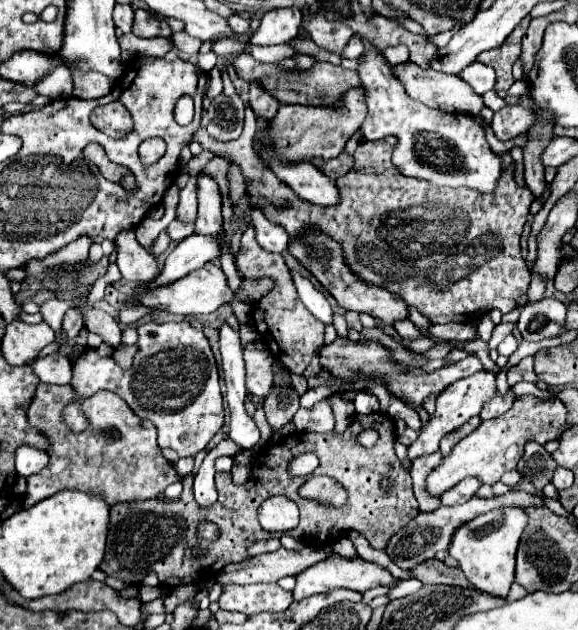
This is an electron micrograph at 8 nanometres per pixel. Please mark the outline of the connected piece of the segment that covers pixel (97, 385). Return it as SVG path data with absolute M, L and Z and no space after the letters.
M165 322L165 324L143 324L137 328L139 332L139 352L129 370L123 370L113 358L99 358L93 348L87 348L81 360L73 366L73 380L71 386L79 396L91 396L97 390L111 390L117 392L139 418L147 418L155 424L159 432L159 448L173 448L181 458L197 456L209 440L221 430L223 426L223 394L219 384L219 370L209 346L209 340L203 332L191 328L187 322Z

